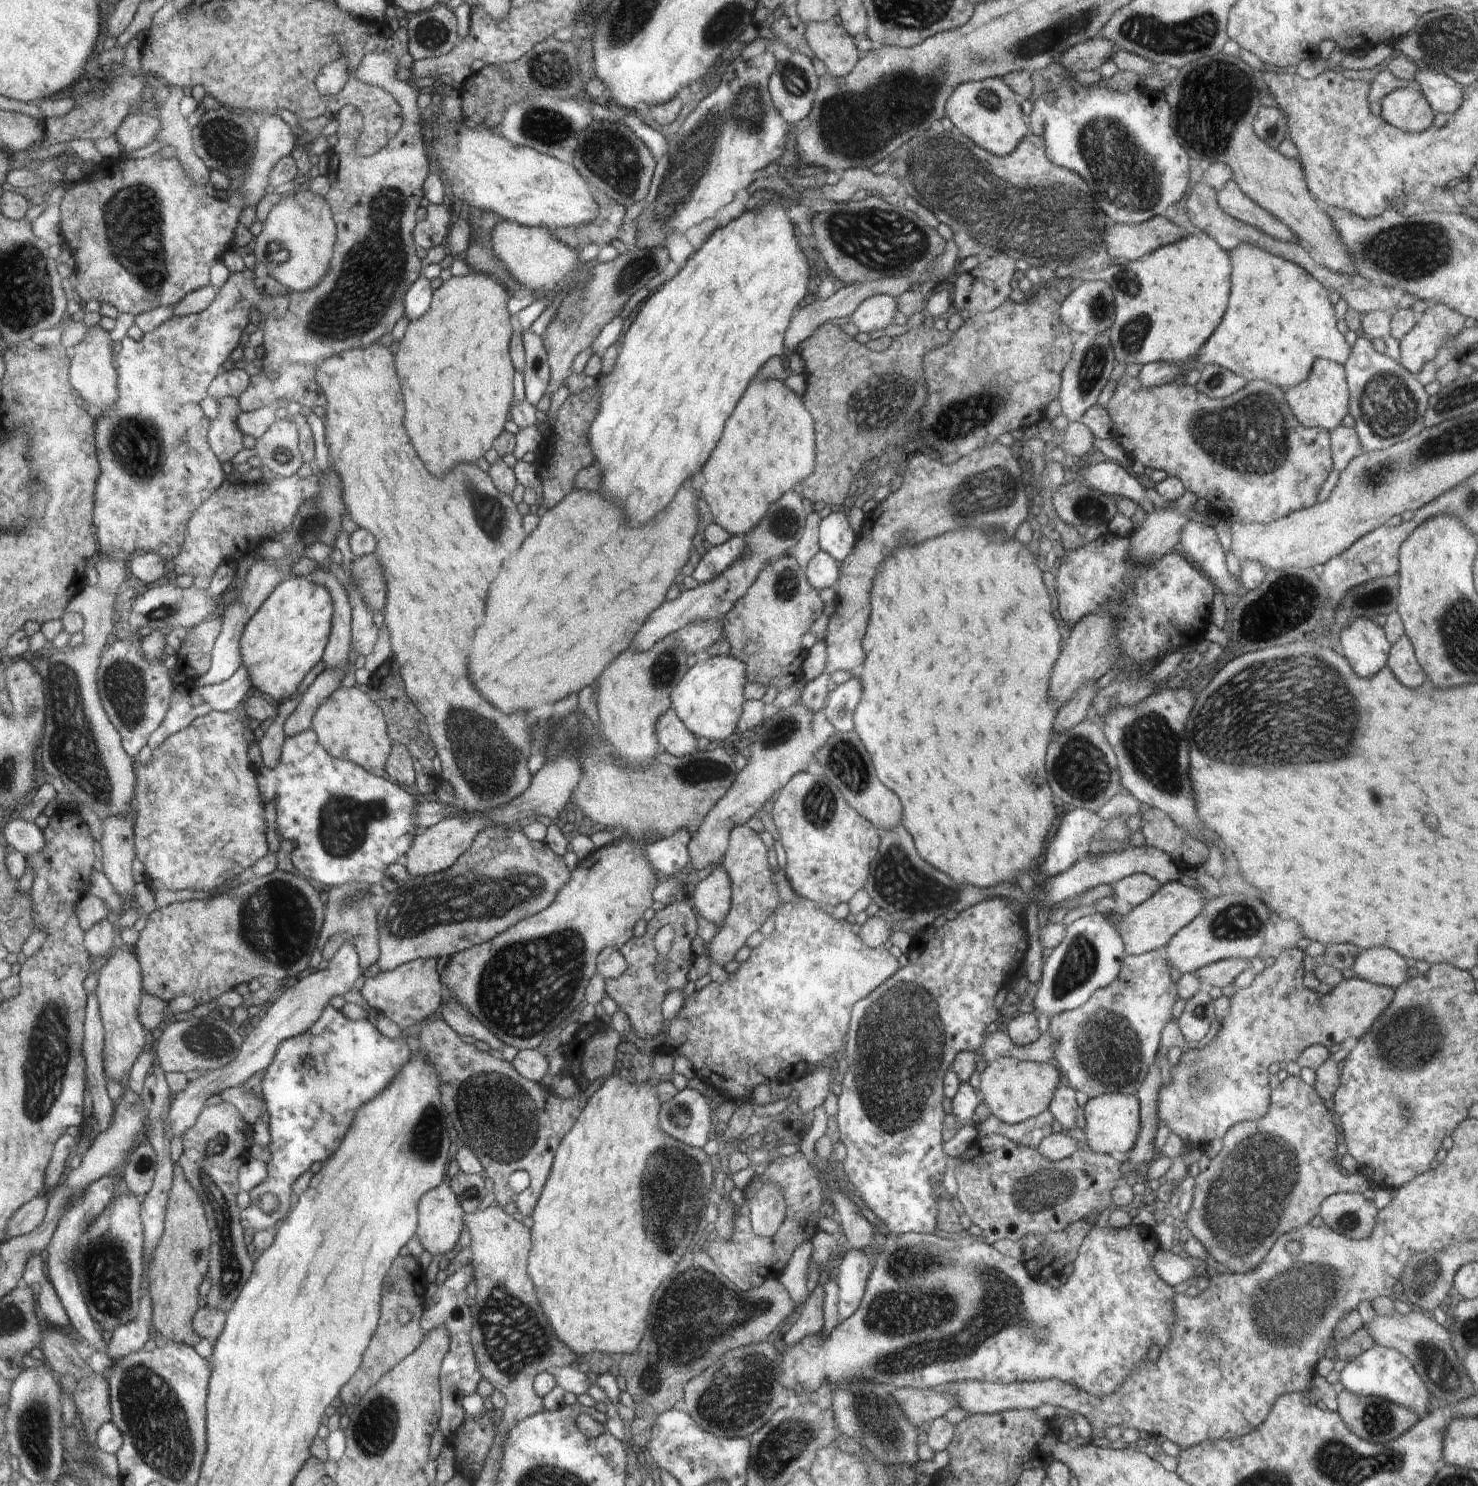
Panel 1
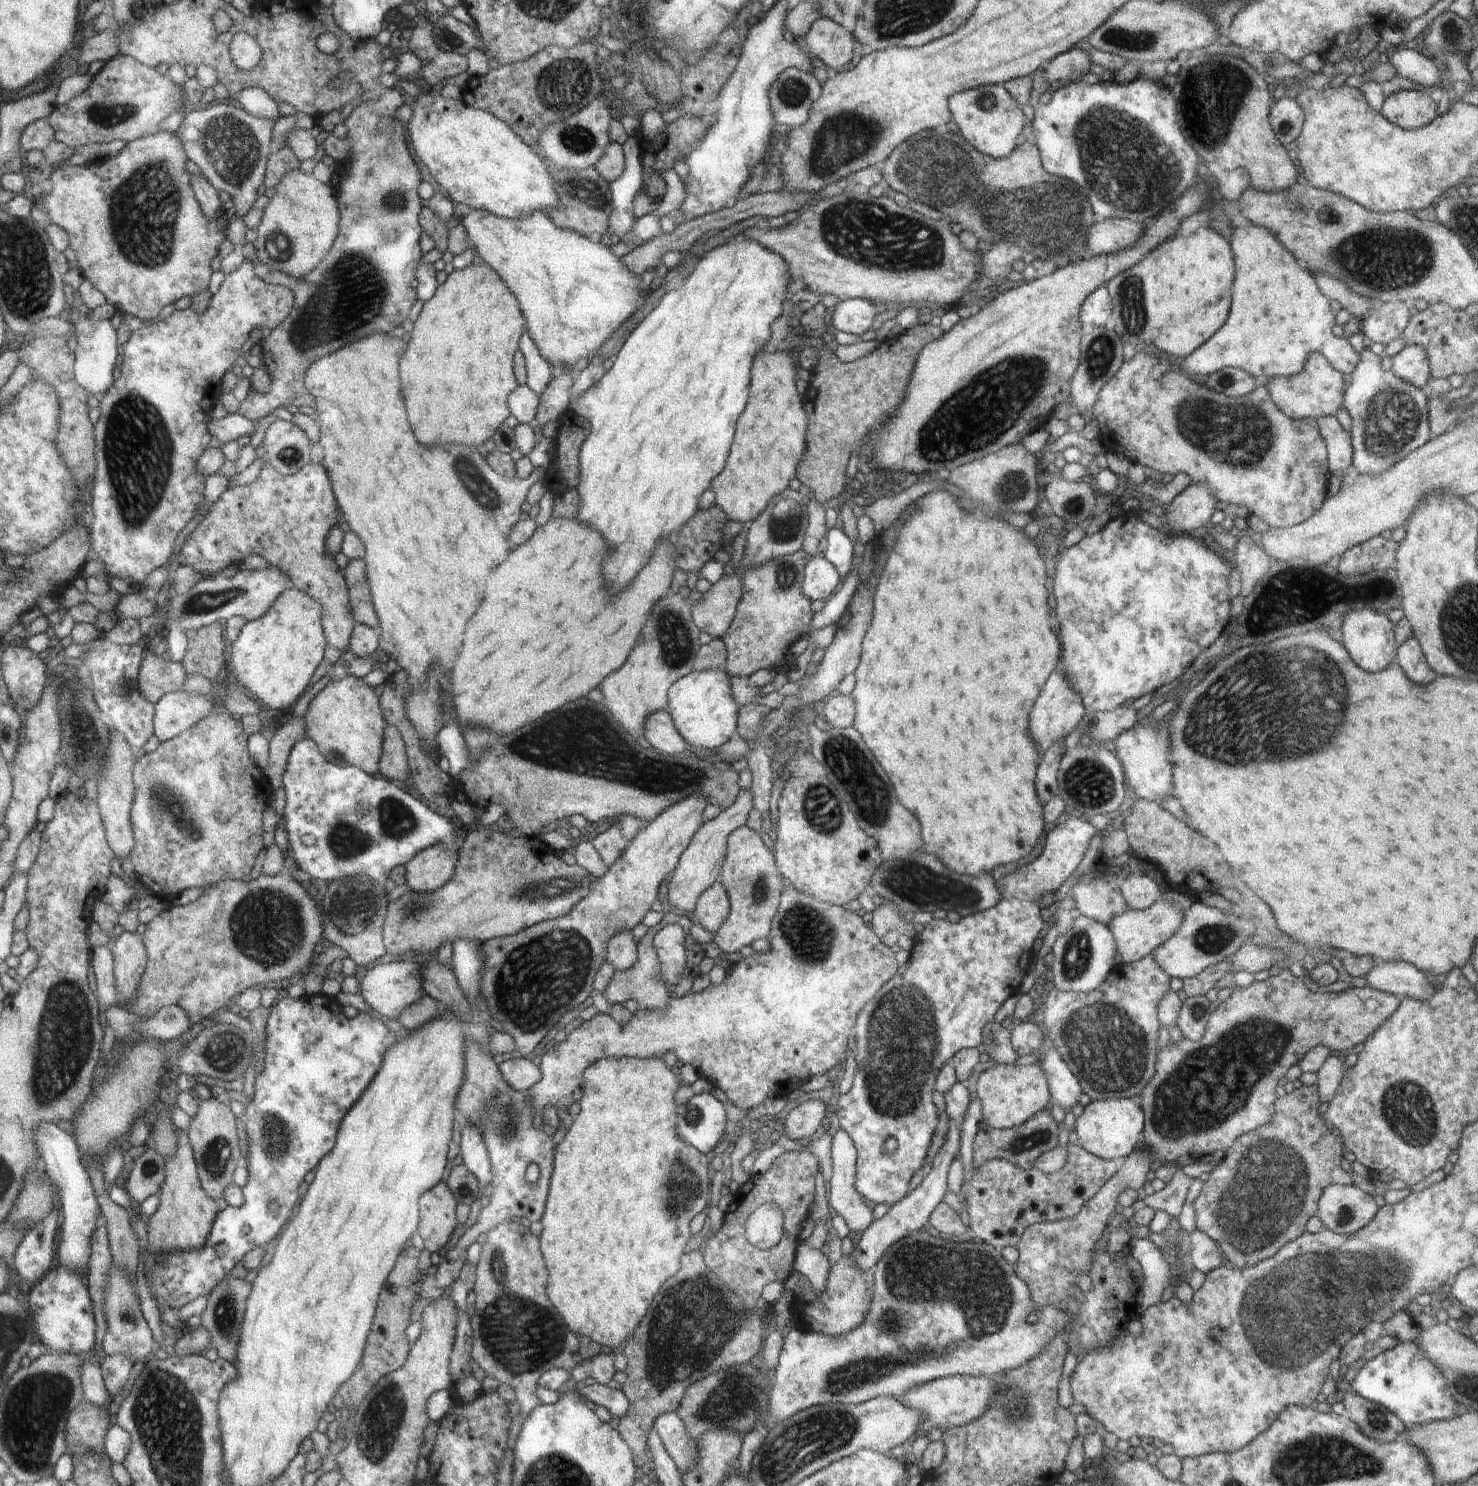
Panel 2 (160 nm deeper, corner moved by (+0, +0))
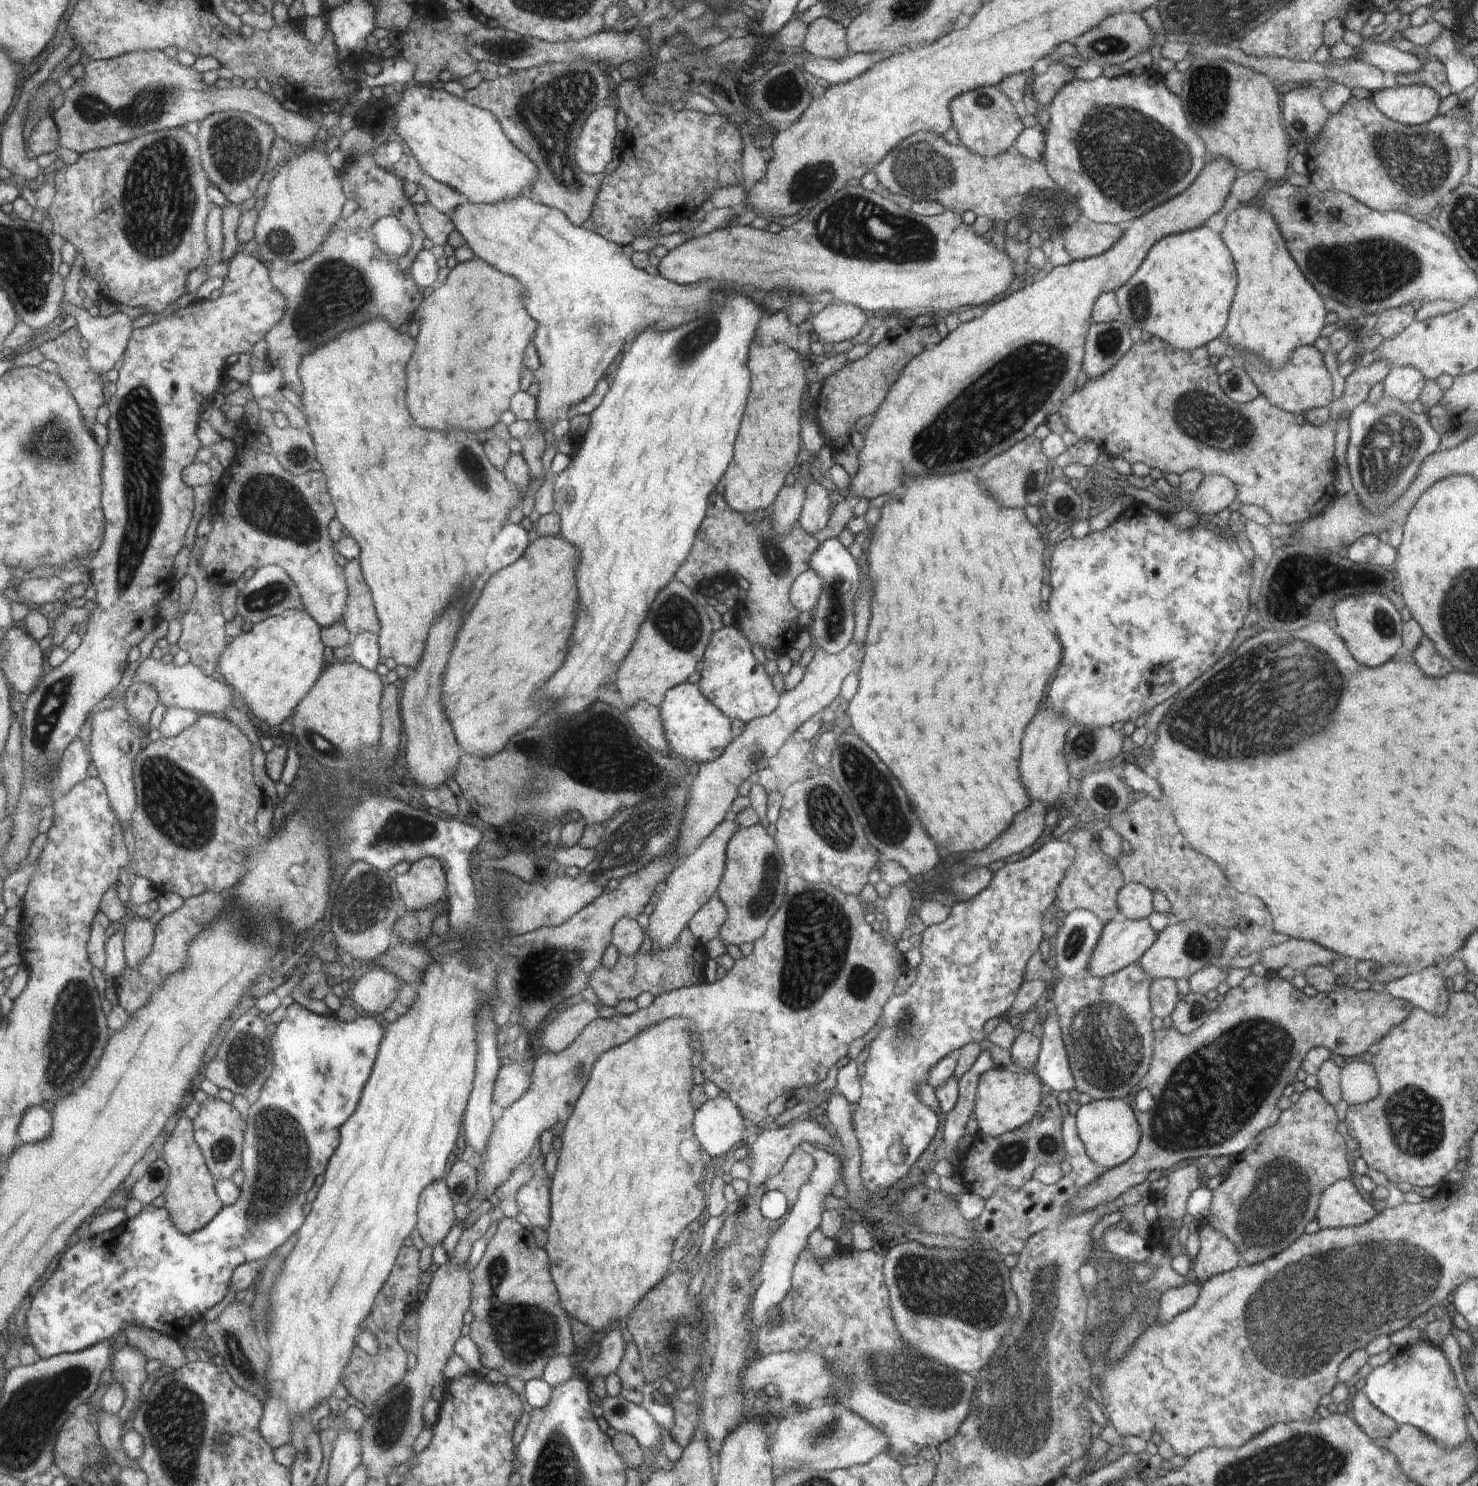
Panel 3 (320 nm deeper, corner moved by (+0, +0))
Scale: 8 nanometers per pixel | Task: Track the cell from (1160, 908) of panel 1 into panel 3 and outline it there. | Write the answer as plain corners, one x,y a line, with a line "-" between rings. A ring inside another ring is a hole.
1117,917
1106,924
1101,932
1099,941
1093,948
1087,966
1088,975
1104,978
1105,976
1117,973
1125,966
1138,962
1139,958
1150,948
1156,940
1158,932
1155,932
1148,923
1148,919
1133,921

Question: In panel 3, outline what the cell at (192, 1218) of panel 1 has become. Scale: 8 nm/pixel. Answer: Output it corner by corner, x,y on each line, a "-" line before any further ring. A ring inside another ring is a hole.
182,1116
176,1122
168,1142
161,1148
160,1157
169,1165
169,1184
166,1187
164,1208
174,1224
185,1233
196,1233
204,1229
224,1208
221,1197
217,1194
216,1179
205,1162
204,1152
198,1146
193,1131
193,1119

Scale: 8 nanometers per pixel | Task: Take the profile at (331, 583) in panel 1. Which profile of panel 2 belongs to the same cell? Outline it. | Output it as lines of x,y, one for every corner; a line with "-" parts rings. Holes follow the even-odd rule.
309,463
305,469
298,470
292,476
279,474
270,464
265,465
260,476
251,484
228,488
221,494
202,518
202,522
194,532
187,537
179,554
181,565
190,566
193,570
208,578
221,574
228,566
239,566
246,556
258,554
264,558
264,563
280,570
288,579
291,586
317,599
323,608
323,626
326,638
336,648
344,648
350,642
350,632
355,629
356,616
348,604
348,589
344,576
340,574
332,553
327,549
326,537
328,531
343,522
338,514
338,506
334,500
334,492
330,488
330,480
326,470

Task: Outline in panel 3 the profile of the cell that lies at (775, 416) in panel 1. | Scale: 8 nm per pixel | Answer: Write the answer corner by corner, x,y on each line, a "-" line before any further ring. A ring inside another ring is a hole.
754,340
749,356
750,370
754,370
750,372
750,390
754,394
750,394
750,406
746,406
746,422
742,422
742,434
738,434
738,454
734,454
734,466
726,470
723,492
726,502
742,514
772,506
784,486
784,478
799,464
800,402
807,377
801,355
794,348
786,350
785,343

